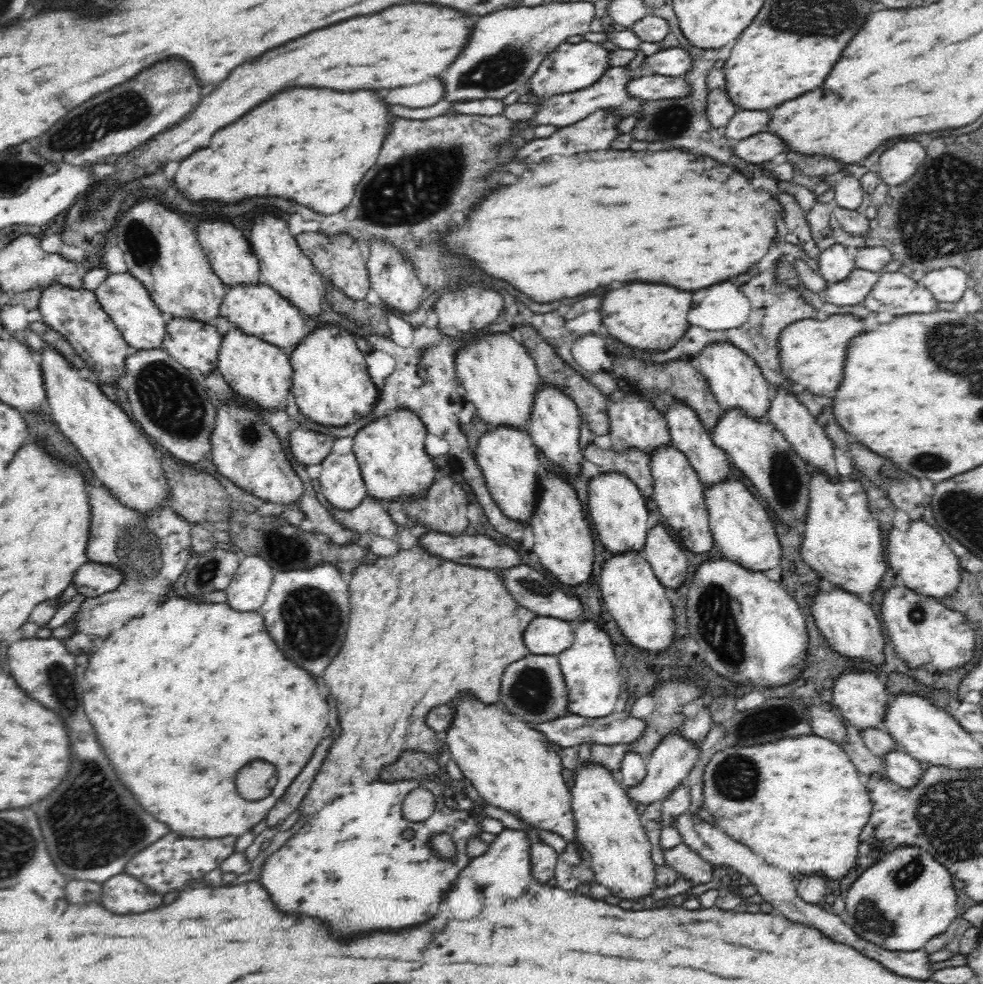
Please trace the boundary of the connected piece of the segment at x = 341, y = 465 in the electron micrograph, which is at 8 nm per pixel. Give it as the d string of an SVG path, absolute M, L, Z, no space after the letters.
M353 451L347 454L330 453L320 466L320 488L332 506L352 510L367 497L366 483Z

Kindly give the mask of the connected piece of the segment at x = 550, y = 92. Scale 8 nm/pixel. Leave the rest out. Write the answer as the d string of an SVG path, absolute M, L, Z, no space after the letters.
M581 41L579 43L563 42L554 48L540 64L538 70L530 76L527 83L532 100L540 97L551 97L555 94L576 92L582 88L589 88L604 78L605 72L611 67L608 65L608 50L602 48L599 43Z

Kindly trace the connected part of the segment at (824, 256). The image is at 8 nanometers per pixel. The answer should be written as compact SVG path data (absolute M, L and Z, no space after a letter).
M834 244L830 248L821 251L819 258L818 273L826 282L835 283L848 278L856 269L854 258L848 254L846 246L843 244Z

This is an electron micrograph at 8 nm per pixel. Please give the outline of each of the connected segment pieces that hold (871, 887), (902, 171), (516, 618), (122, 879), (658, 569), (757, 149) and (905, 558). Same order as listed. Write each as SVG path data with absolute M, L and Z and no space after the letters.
M900 845L894 852L869 866L850 885L845 893L844 922L858 934L890 951L912 952L923 948L930 938L948 930L958 915L958 892L954 888L953 873L938 863L932 854L916 845Z
M912 140L898 142L882 152L879 157L880 180L889 186L906 182L918 170L920 162L926 158L926 150Z
M420 541L410 550L400 550L398 554L382 556L375 561L364 562L348 577L348 583L350 616L346 638L338 654L334 657L334 662L322 674L322 680L324 680L326 688L330 690L332 698L336 698L338 720L340 720L342 734L340 734L338 742L334 742L334 748L330 750L330 758L326 758L326 764L322 766L322 774L316 776L314 788L310 788L306 798L304 798L304 804L300 804L301 815L306 815L307 817L305 818L318 813L318 808L322 808L322 804L330 804L330 800L334 800L334 796L338 796L338 792L342 792L340 788L346 788L346 784L350 784L350 780L354 780L356 774L358 774L360 780L378 780L378 774L382 772L382 768L386 764L394 762L406 750L428 753L432 758L435 758L437 753L440 754L439 751L442 748L440 742L444 737L428 728L426 722L424 722L424 718L430 712L430 708L454 700L454 696L458 696L458 688L470 688L470 692L474 692L480 700L486 700L486 704L494 704L499 698L501 678L506 667L531 654L528 647L526 647L524 632L526 627L538 616L514 600L505 584L504 574L499 573L498 570L474 568L473 565L457 564L456 561L446 560L444 557L430 553L429 549L426 549L424 543Z
M124 872L101 883L104 908L116 914L146 912L162 904L162 896L148 890L140 879Z
M654 526L647 532L641 555L648 560L654 575L668 588L679 588L687 578L688 560L666 526Z
M756 134L734 144L733 150L740 158L748 160L749 163L760 164L764 161L769 161L776 154L788 153L788 145L778 134Z
M924 519L911 521L905 532L892 527L888 534L886 552L888 552L887 563L896 574L902 577L906 587L921 592L922 595L943 600L959 585L962 569L956 553L950 549L948 544L944 543L938 529L928 525Z

